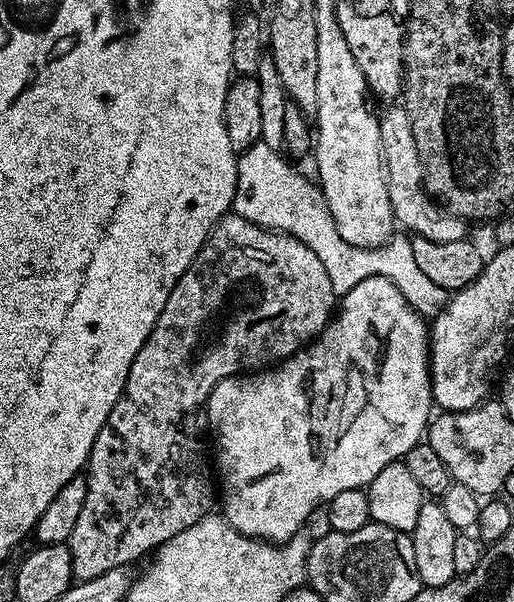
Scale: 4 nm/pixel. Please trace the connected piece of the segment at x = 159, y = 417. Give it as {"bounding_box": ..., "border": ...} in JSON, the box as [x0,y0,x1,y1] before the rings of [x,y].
{"bounding_box":[69,213,337,580],"border":[[[228,213],[215,222],[215,227],[207,235],[189,269],[185,269],[177,285],[173,285],[173,293],[169,293],[169,301],[165,301],[165,309],[161,309],[161,317],[157,317],[157,325],[153,325],[145,345],[141,345],[129,369],[129,377],[125,381],[125,389],[117,405],[113,405],[105,425],[101,425],[101,433],[97,433],[97,441],[93,441],[93,449],[85,468],[87,480],[85,505],[81,505],[81,514],[77,517],[77,525],[73,525],[73,533],[69,540],[71,573],[76,580],[100,577],[109,569],[133,564],[134,559],[139,559],[142,555],[150,556],[162,543],[177,537],[181,529],[189,529],[189,525],[201,521],[201,517],[209,514],[212,510],[211,502],[214,499],[216,502],[217,499],[217,483],[213,478],[213,467],[209,462],[208,452],[206,455],[199,448],[199,423],[201,427],[201,412],[204,410],[209,393],[213,393],[217,381],[225,377],[266,369],[306,347],[331,322],[336,307],[337,296],[329,281],[329,273],[325,273],[325,265],[321,265],[317,253],[313,253],[313,249],[309,249],[309,245],[302,243],[298,237],[285,235],[282,231],[272,231],[269,227],[259,227],[253,221],[245,221],[245,217],[234,213]]]}

